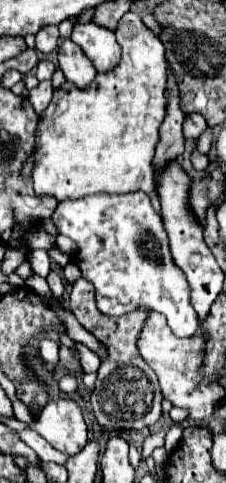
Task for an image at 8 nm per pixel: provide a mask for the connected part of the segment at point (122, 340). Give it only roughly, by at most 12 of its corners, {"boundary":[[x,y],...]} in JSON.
{"boundary":[[74,282],[70,312],[108,350],[90,396],[104,432],[162,416],[154,370],[136,344],[150,310],[102,316]]}

